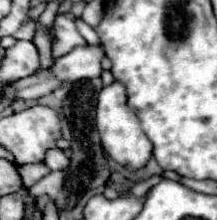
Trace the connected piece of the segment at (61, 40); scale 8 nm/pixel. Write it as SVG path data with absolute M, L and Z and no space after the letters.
M57 16L55 18L55 42L51 44L53 48L53 58L59 58L59 56L65 56L67 52L71 52L75 46L83 46L85 40L83 36L77 32L77 26L71 18L67 16Z

